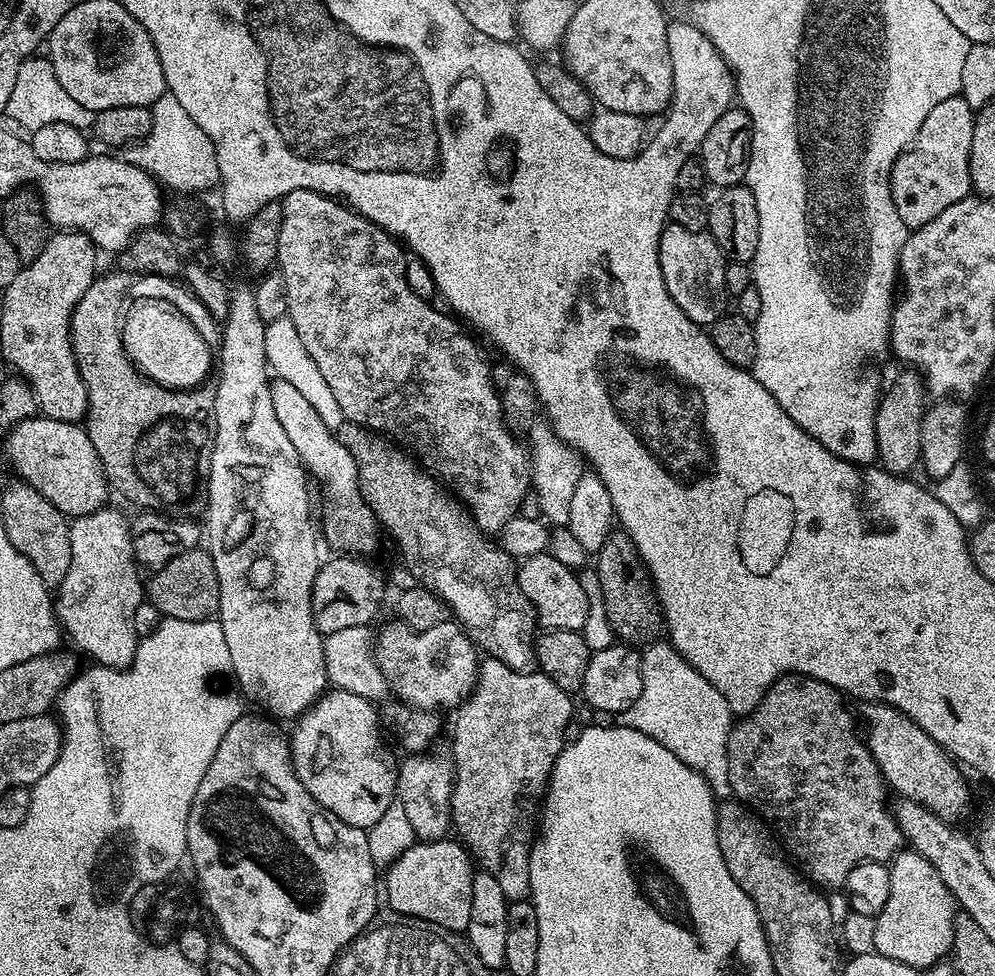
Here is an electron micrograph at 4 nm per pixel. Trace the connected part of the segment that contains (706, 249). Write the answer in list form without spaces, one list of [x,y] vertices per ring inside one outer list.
[[[671,222],[665,224],[660,235],[658,258],[670,298],[678,302],[678,310],[682,310],[692,324],[711,326],[719,316],[729,311],[730,297],[726,290],[728,264],[718,242],[707,231],[686,230],[686,226]]]

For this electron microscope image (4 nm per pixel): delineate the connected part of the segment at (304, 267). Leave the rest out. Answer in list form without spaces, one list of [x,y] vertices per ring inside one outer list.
[[[296,188],[284,196],[281,210],[282,220],[275,263],[286,280],[287,317],[294,322],[294,330],[298,330],[302,346],[306,346],[306,354],[310,354],[310,358],[314,358],[314,366],[322,370],[322,378],[326,378],[326,386],[330,386],[330,394],[334,394],[334,402],[338,402],[338,410],[342,410],[344,419],[361,424],[364,428],[371,428],[373,432],[381,433],[395,441],[397,445],[403,446],[415,457],[425,472],[435,476],[471,512],[481,532],[499,533],[517,515],[523,496],[530,491],[532,466],[528,459],[527,447],[521,441],[521,445],[516,441],[519,439],[504,422],[502,396],[494,383],[493,369],[488,369],[479,346],[463,332],[465,329],[455,315],[447,311],[439,312],[434,305],[427,304],[408,285],[408,276],[404,273],[406,252],[398,243],[397,237],[391,236],[376,224],[371,224],[366,217],[345,206],[339,199],[326,196],[322,192]]]

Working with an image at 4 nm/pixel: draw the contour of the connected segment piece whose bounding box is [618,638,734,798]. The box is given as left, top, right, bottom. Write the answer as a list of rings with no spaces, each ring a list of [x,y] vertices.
[[[660,638],[643,649],[642,662],[642,694],[631,704],[625,712],[619,713],[618,720],[625,728],[633,728],[666,746],[670,754],[682,758],[686,766],[690,766],[698,774],[706,778],[713,793],[720,798],[732,796],[730,786],[730,762],[728,761],[728,735],[732,732],[734,717],[726,698],[678,654],[678,650],[667,639]]]

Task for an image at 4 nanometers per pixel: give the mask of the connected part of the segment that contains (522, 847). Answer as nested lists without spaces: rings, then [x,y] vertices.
[[[484,658],[479,661],[475,684],[471,692],[454,712],[456,713],[456,721],[452,724],[452,752],[450,751],[450,759],[454,765],[451,827],[454,829],[454,832],[457,832],[455,835],[462,841],[464,847],[474,857],[475,863],[483,871],[489,872],[494,878],[498,878],[498,882],[502,886],[502,893],[504,893],[508,902],[528,900],[530,896],[530,854],[532,853],[534,837],[538,832],[538,817],[542,812],[542,801],[545,792],[548,791],[548,779],[552,777],[554,762],[566,743],[564,731],[567,730],[568,723],[572,720],[572,700],[573,697],[569,693],[563,692],[549,676],[544,675],[539,670],[515,672],[510,670],[510,666],[506,666],[500,660]]]

